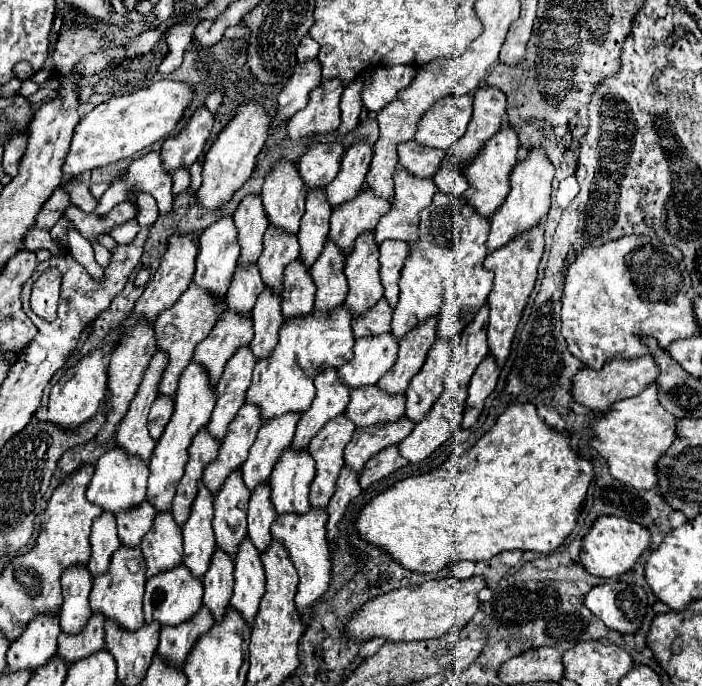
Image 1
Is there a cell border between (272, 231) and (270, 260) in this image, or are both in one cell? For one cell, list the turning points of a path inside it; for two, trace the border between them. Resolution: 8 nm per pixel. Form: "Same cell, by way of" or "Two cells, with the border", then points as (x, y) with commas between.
Same cell, by way of (276, 259)

